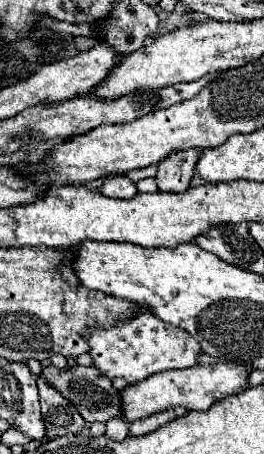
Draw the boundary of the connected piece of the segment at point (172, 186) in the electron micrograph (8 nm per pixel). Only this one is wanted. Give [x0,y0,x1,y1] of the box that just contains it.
[157,150,201,192]

